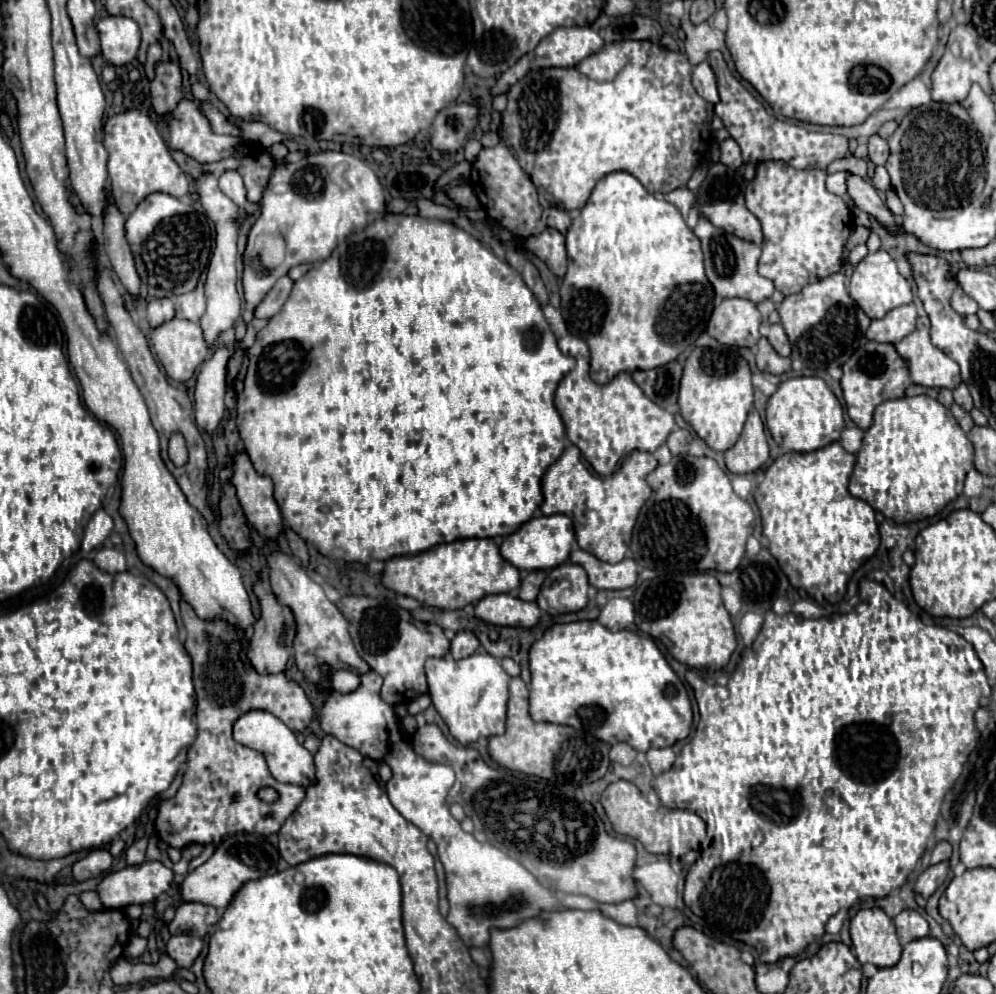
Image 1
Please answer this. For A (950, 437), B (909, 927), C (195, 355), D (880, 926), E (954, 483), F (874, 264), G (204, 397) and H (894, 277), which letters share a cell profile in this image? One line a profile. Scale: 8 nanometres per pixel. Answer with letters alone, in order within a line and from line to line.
A E
B
C
D
F H
G

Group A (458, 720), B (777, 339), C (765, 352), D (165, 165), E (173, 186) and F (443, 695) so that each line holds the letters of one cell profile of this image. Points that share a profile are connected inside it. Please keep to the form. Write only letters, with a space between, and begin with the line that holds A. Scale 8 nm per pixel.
A F
B
C
D E

